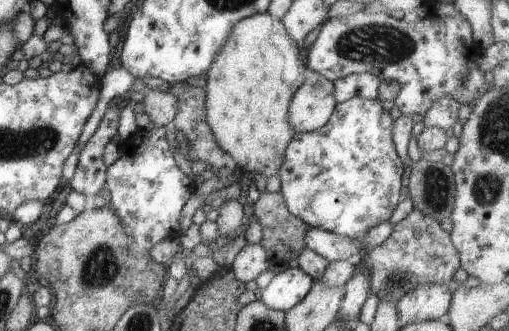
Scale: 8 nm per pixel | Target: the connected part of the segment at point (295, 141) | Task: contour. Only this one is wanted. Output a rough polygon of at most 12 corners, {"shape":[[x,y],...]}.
{"shape":[[376,98],[287,144],[292,216],[357,242],[389,220],[404,168]]}

